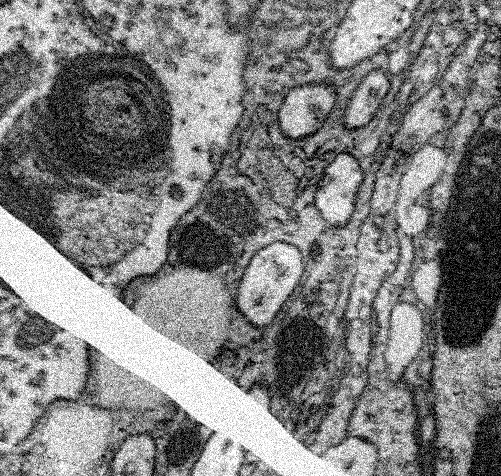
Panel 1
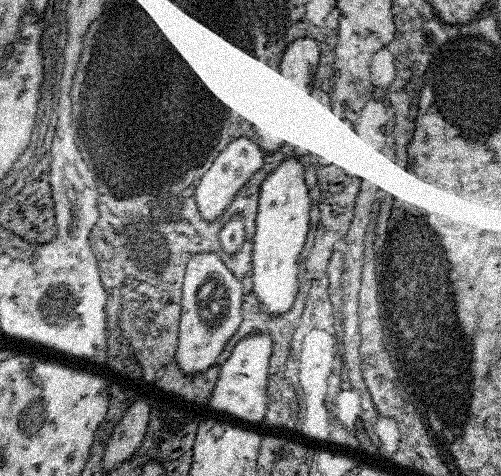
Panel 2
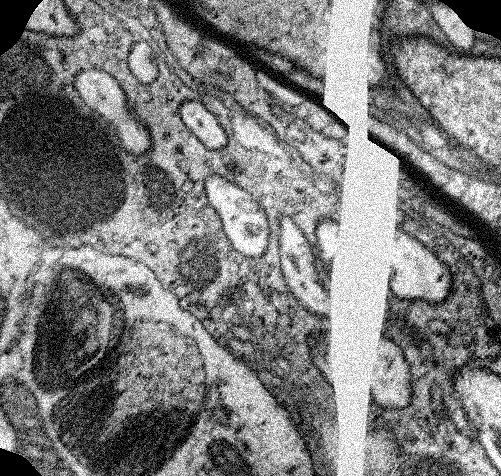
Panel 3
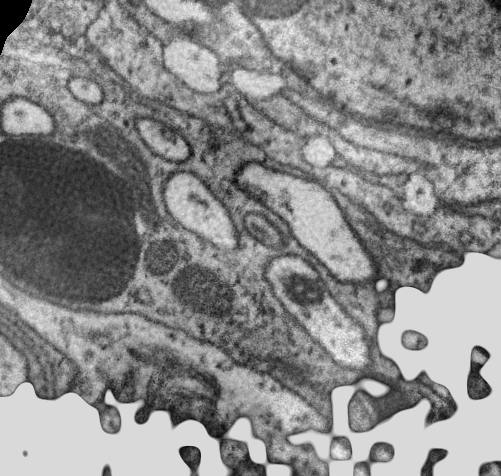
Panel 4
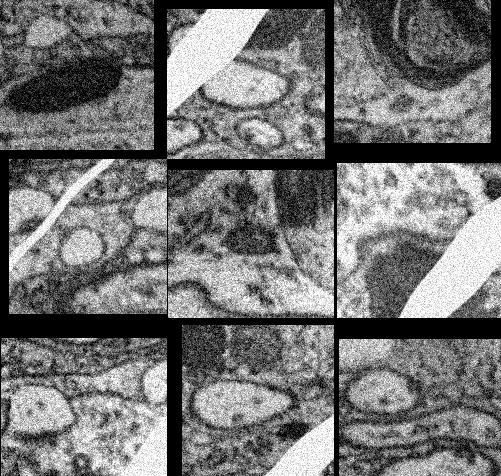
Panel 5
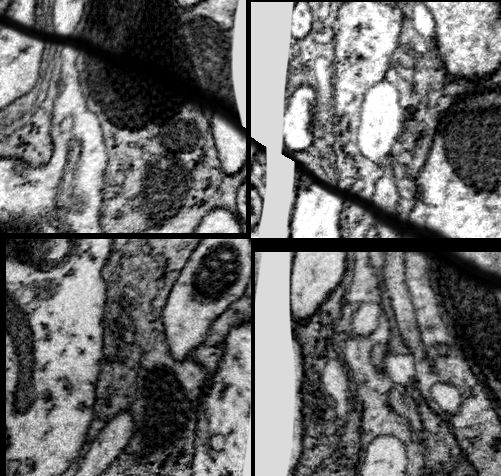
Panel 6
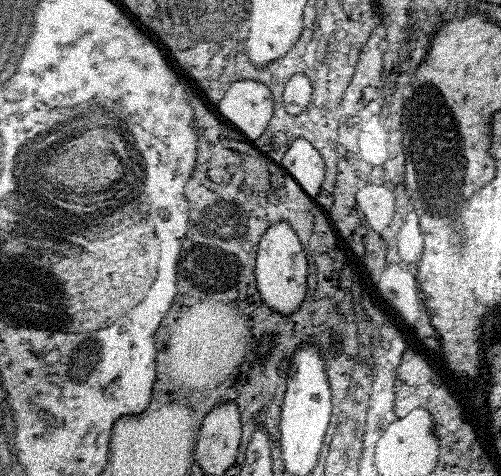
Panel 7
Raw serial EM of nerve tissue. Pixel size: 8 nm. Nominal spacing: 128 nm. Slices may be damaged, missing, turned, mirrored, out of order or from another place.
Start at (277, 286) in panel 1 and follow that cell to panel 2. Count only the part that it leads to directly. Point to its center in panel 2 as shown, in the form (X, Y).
(237, 163)

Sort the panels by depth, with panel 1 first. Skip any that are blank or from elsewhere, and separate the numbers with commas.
1, 7, 5, 3, 4, 6, 2

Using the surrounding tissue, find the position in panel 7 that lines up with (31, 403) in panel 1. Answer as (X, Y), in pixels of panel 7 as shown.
(104, 432)

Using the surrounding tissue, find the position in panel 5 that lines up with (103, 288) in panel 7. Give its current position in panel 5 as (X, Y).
(326, 250)

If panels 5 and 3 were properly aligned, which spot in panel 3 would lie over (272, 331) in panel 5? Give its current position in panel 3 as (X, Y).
(185, 257)

